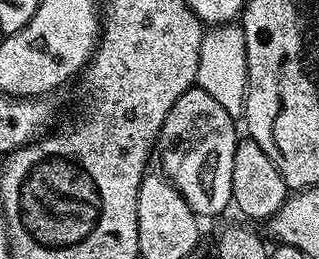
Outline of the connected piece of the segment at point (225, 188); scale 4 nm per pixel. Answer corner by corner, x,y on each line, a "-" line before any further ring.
197,86
182,93
182,97
174,101
170,113
166,113
166,121
162,125
158,140
158,159
160,155
161,161
164,162
163,174
176,187
178,193
185,199
186,205
197,216
220,215
232,203
234,149
238,142
236,126
238,126
237,120
232,119
230,113
226,113
226,109
222,109
222,105
218,105
214,97
210,97
210,93

